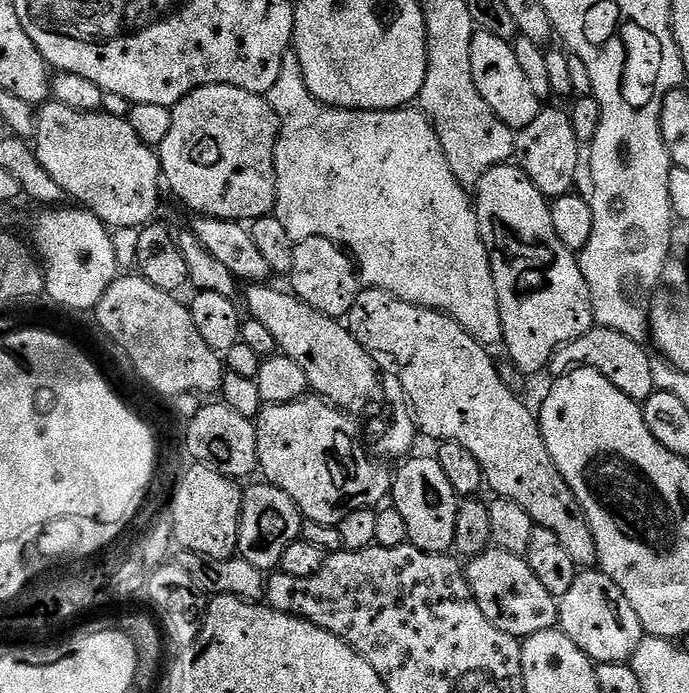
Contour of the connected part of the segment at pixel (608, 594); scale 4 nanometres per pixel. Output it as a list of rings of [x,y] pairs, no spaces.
[[[584,570],[574,578],[574,586],[570,586],[570,591],[564,596],[559,597],[560,622],[559,631],[566,633],[596,664],[609,664],[618,662],[619,664],[631,661],[632,656],[638,650],[638,646],[644,641],[645,631],[642,622],[638,622],[638,614],[634,614],[634,606],[630,606],[626,594],[614,586],[612,579],[604,572],[599,570]]]

